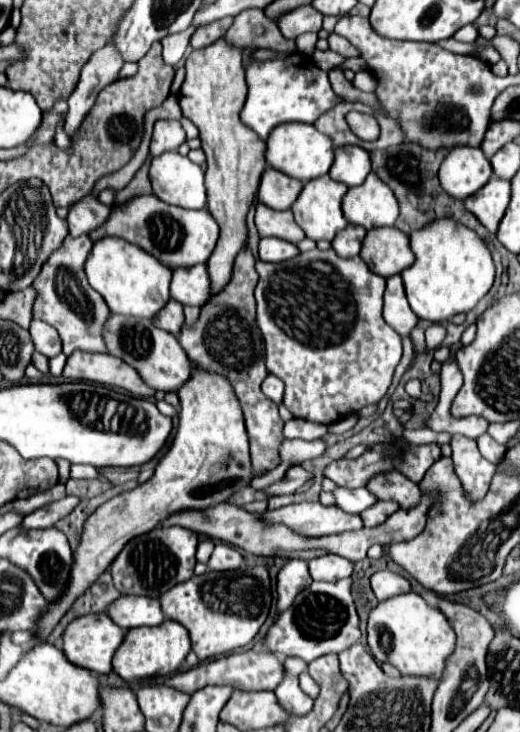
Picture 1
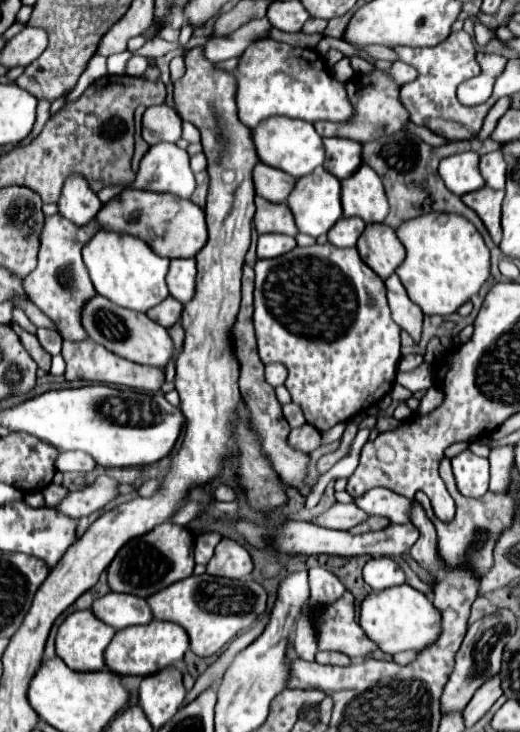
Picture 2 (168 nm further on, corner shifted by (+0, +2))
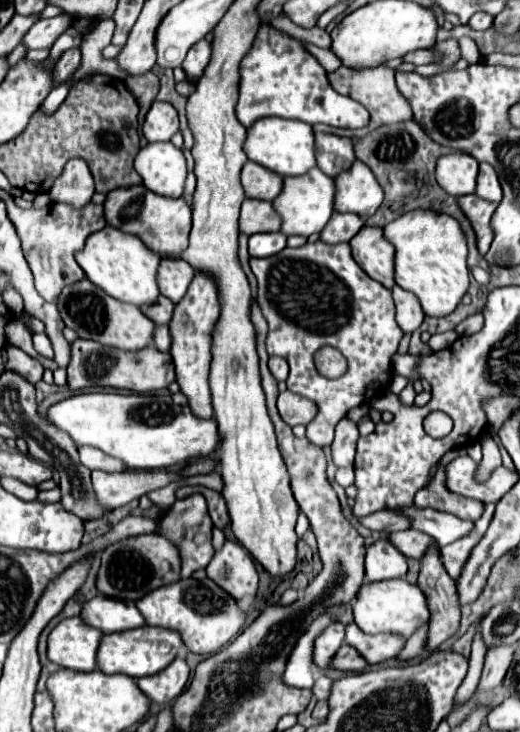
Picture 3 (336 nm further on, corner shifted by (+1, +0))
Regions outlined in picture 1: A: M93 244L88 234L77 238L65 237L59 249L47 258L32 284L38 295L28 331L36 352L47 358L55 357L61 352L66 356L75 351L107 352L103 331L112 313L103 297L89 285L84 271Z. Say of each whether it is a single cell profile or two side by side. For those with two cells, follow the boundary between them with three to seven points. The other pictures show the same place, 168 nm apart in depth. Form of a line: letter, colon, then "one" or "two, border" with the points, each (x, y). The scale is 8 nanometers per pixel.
A: two, border (33, 318), (44, 320), (57, 332), (61, 341), (62, 351)

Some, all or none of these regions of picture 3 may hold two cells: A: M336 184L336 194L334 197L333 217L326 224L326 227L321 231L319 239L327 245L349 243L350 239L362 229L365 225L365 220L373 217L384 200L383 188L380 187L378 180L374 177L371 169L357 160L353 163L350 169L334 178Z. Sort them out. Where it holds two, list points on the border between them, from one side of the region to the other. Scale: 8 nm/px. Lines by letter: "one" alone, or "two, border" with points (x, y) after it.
A: two, border (335, 212), (353, 212), (365, 219)

